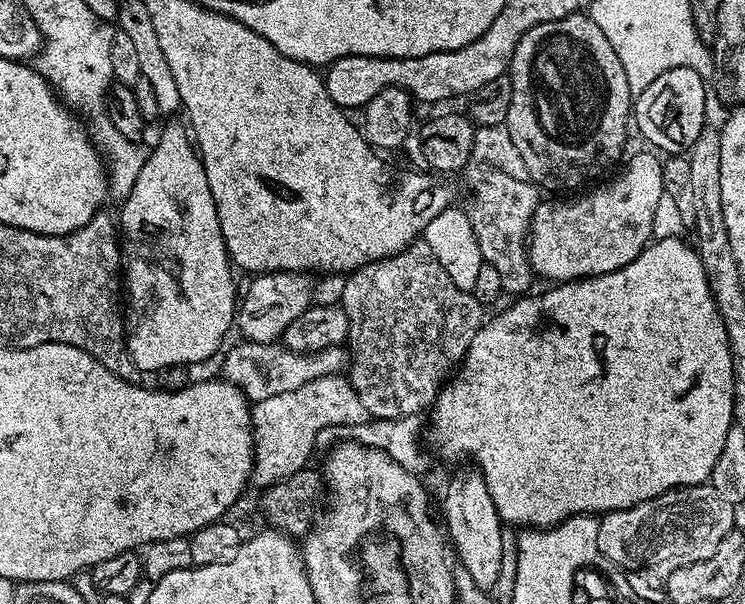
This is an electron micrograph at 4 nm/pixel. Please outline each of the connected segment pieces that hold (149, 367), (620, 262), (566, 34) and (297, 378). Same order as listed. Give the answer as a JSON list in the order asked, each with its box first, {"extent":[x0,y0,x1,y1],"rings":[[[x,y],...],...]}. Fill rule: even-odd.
[{"extent":[118,123,238,374],"rings":[[[183,123],[168,124],[160,132],[160,137],[156,140],[156,145],[151,145],[146,162],[142,166],[138,180],[134,182],[134,190],[119,205],[120,220],[118,216],[118,232],[122,237],[122,284],[128,288],[128,304],[126,300],[126,339],[128,342],[128,353],[134,362],[134,366],[141,372],[155,374],[164,368],[191,366],[190,364],[200,364],[203,360],[208,360],[216,351],[221,351],[220,343],[224,340],[224,335],[228,332],[228,327],[233,327],[238,311],[238,288],[232,281],[234,265],[228,258],[226,244],[221,236],[218,226],[218,214],[214,206],[214,198],[210,194],[210,182],[206,182],[206,170],[204,163],[200,161],[198,149],[190,135],[189,129]]]},{"extent":[528,151,665,282],"rings":[[[655,151],[640,152],[628,164],[628,169],[621,176],[616,176],[612,184],[604,184],[585,196],[576,196],[567,204],[564,200],[542,202],[532,215],[532,226],[528,238],[528,263],[537,277],[545,276],[548,282],[567,282],[582,280],[585,276],[601,276],[624,268],[643,248],[647,248],[653,239],[654,209],[658,202],[665,199],[664,165]]]},{"extent":[506,12,634,190],"rings":[[[575,12],[566,18],[558,18],[554,22],[542,22],[530,30],[526,30],[526,34],[522,34],[512,55],[510,75],[512,93],[510,94],[510,114],[506,127],[510,138],[514,138],[514,150],[518,150],[518,154],[522,154],[522,162],[526,166],[528,178],[533,184],[544,190],[547,188],[576,188],[583,180],[590,179],[595,172],[610,167],[623,154],[624,143],[628,140],[628,128],[630,132],[630,117],[634,112],[634,93],[630,90],[630,82],[626,82],[626,70],[622,70],[622,62],[618,62],[618,54],[614,54],[614,48],[610,46],[606,34],[602,34],[602,30],[598,30],[591,15]]]},{"extent":[222,339,346,402],"rings":[[[241,339],[239,343],[228,353],[223,353],[222,376],[249,402],[274,398],[274,394],[287,394],[289,390],[298,390],[298,386],[306,386],[306,382],[314,382],[314,378],[341,375],[346,368],[346,352],[343,347],[317,352],[291,352],[279,343],[259,344],[246,339]]]}]

